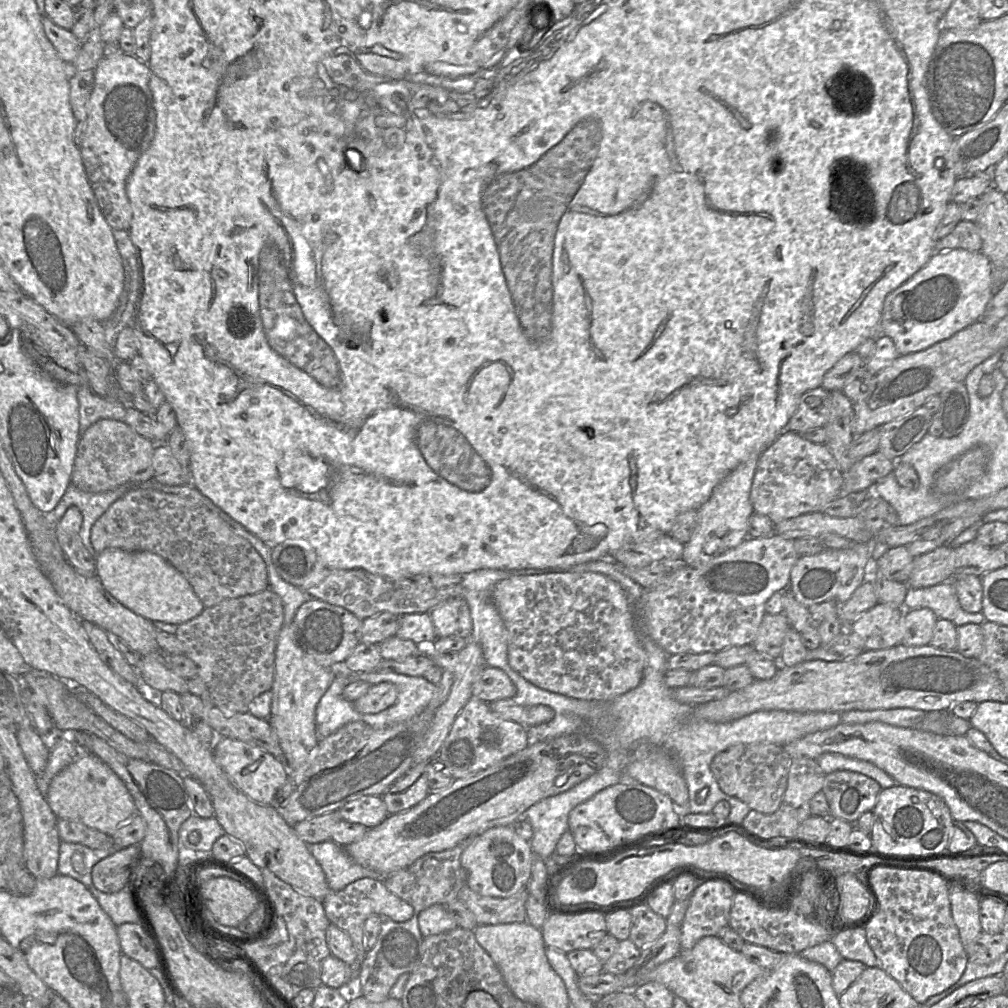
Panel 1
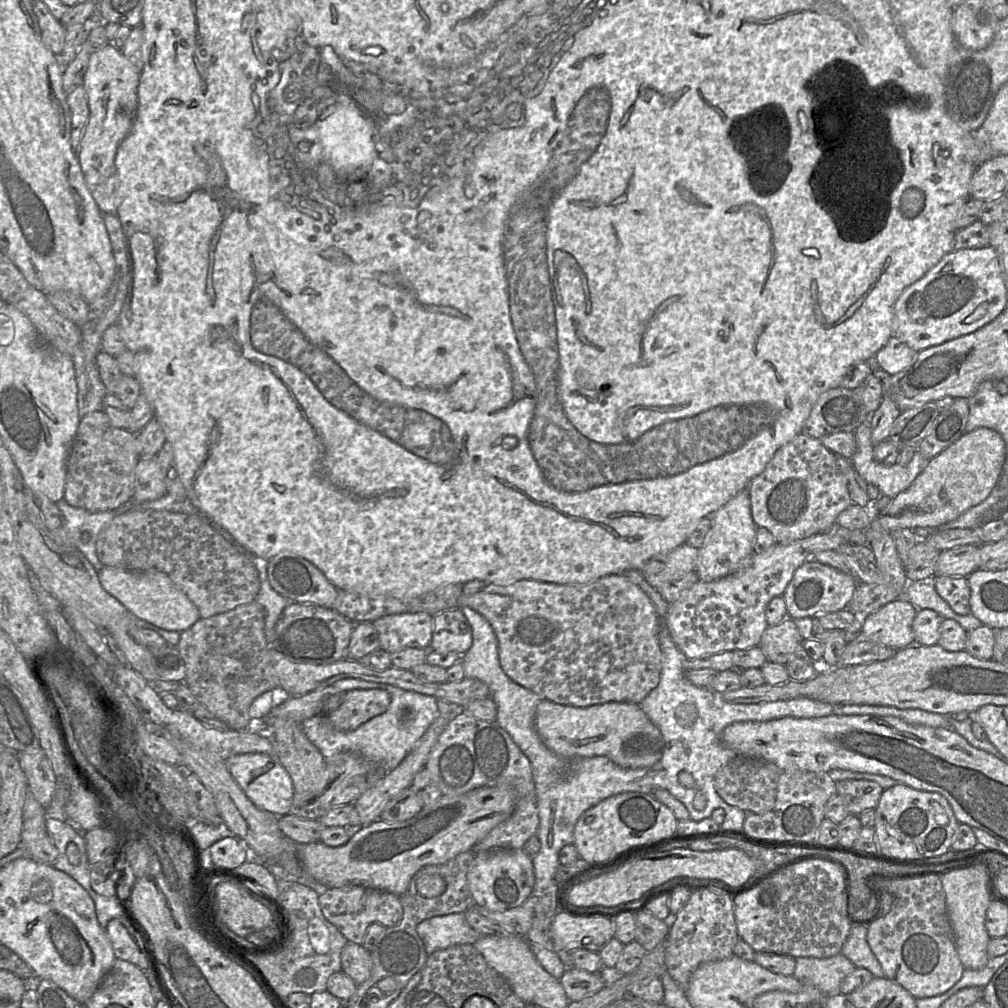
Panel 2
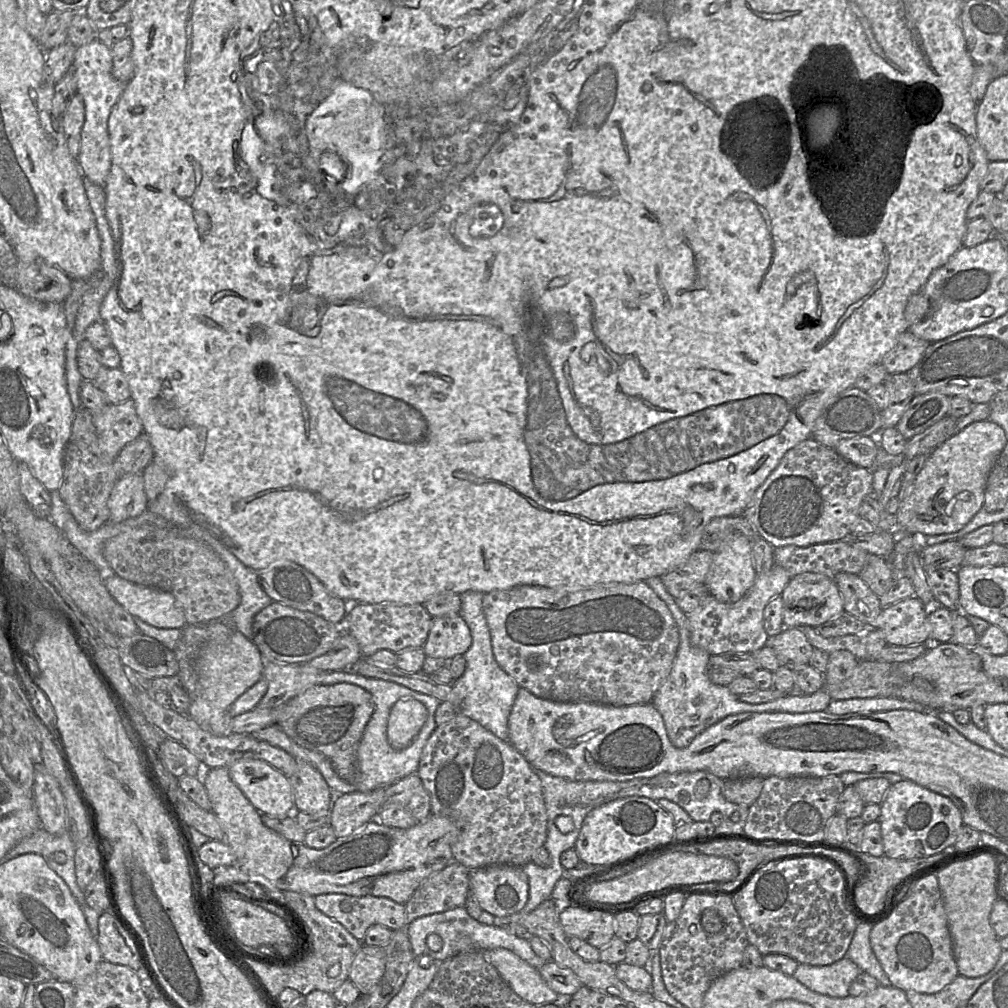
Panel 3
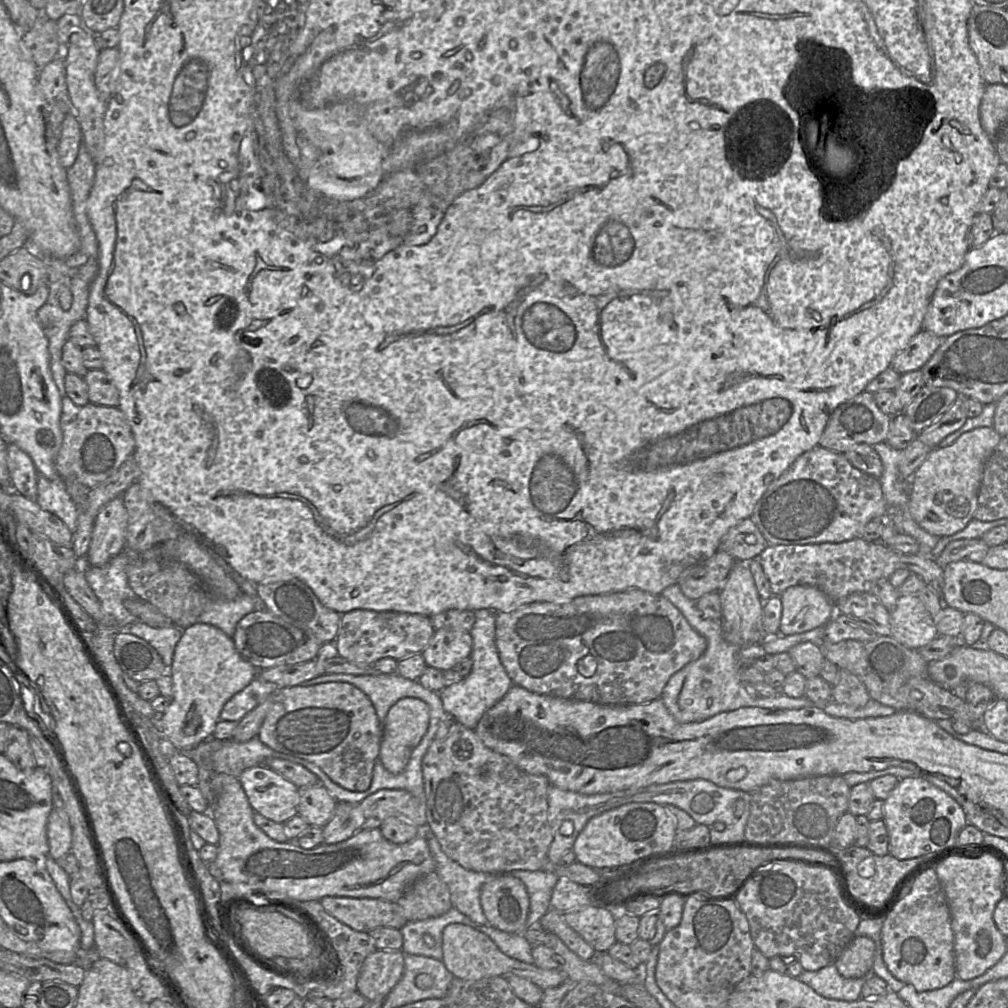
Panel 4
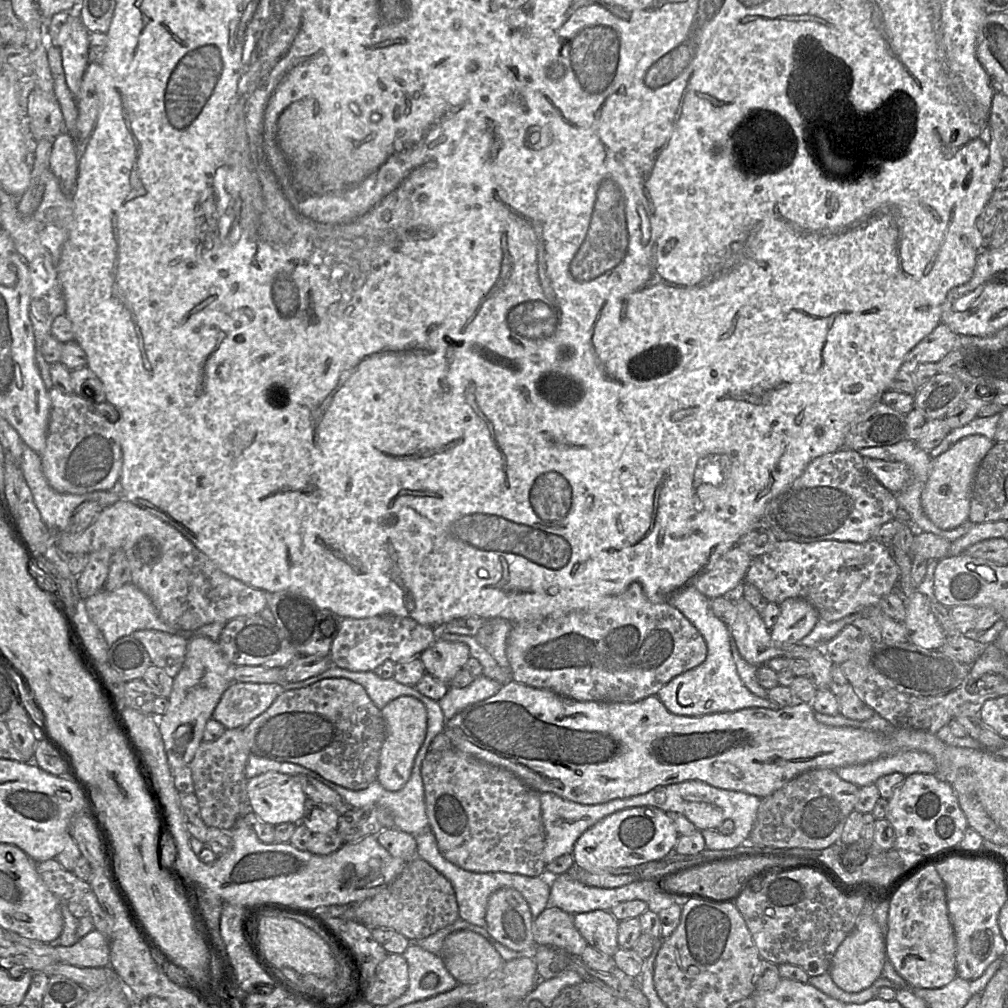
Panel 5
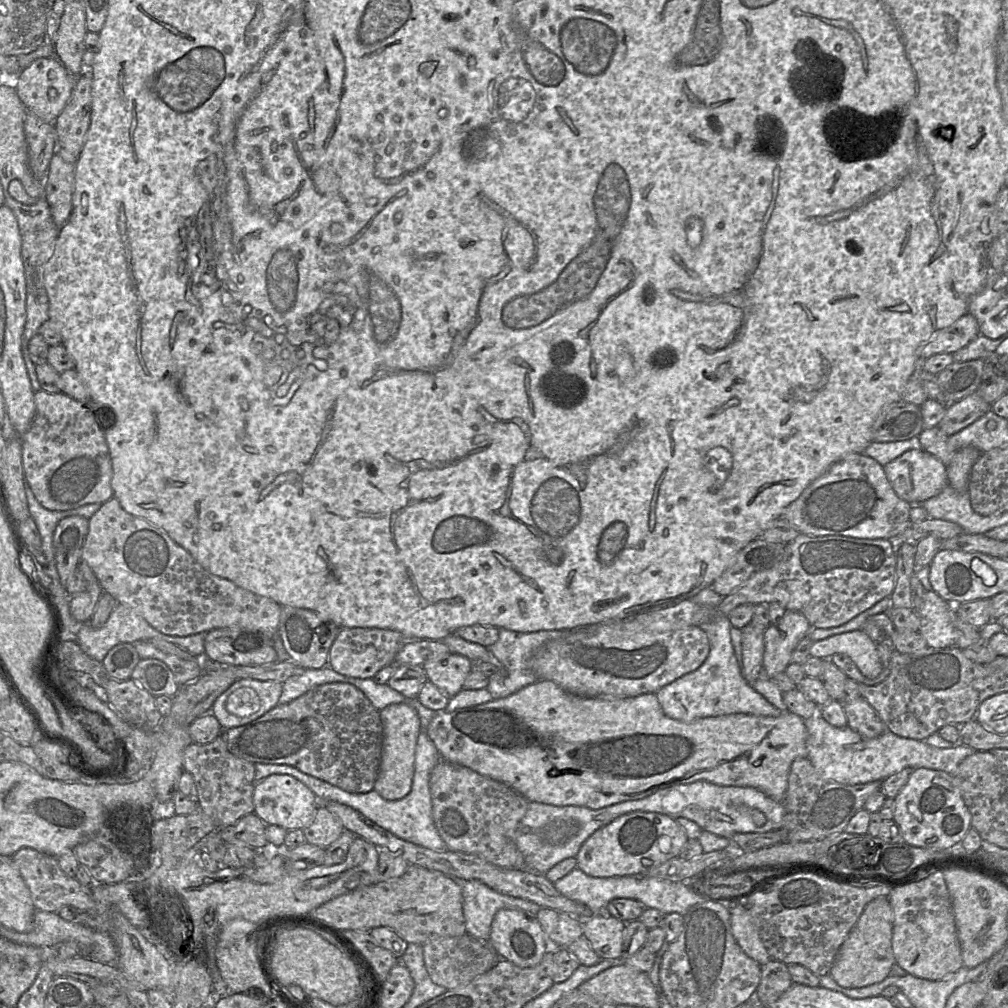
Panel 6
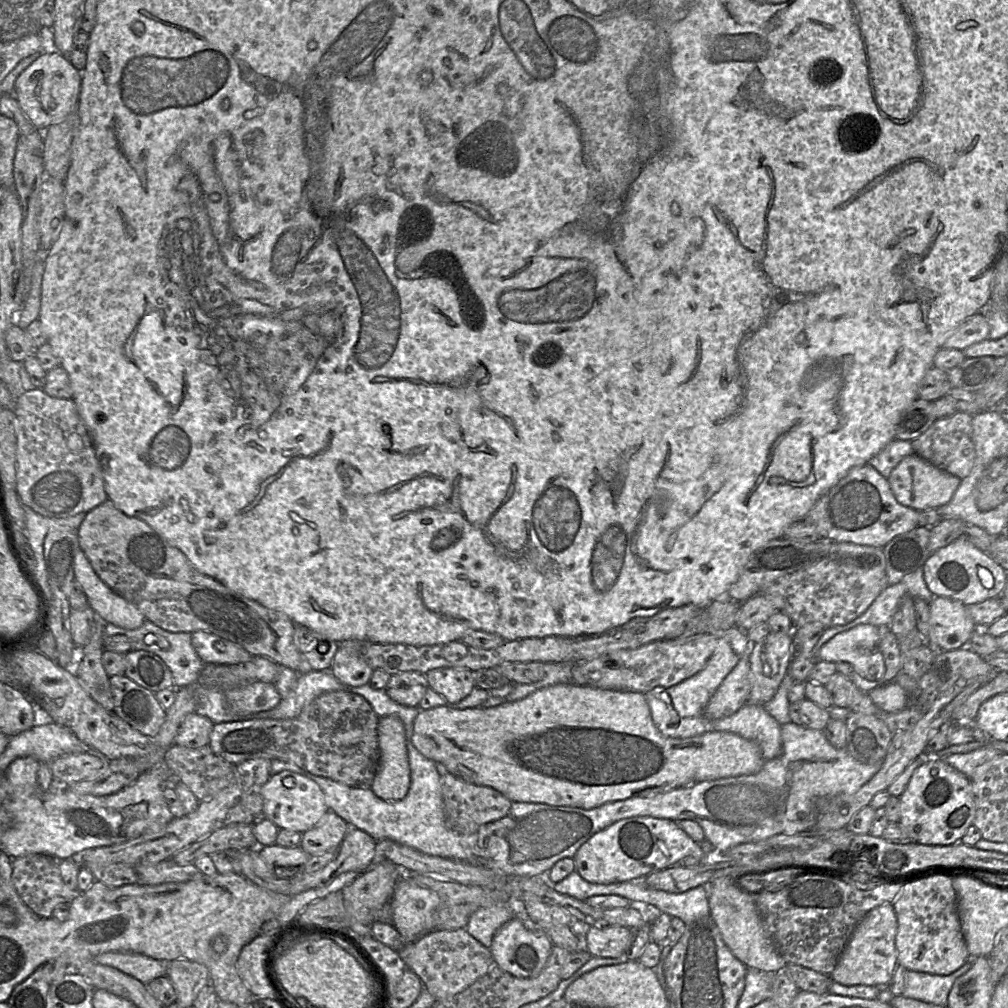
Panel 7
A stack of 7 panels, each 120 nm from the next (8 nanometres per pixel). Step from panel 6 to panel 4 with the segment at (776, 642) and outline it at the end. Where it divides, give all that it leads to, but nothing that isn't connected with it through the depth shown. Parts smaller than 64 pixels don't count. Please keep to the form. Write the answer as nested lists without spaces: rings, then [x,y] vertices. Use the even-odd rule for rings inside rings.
[[[795,585],[781,595],[782,615],[779,634],[789,636],[825,625],[836,613],[824,592],[808,585]]]

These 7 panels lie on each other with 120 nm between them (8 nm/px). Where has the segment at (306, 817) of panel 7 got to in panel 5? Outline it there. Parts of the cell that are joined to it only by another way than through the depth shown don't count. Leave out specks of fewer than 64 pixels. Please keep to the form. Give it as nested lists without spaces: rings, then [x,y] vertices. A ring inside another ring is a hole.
[[[268,771],[248,779],[251,810],[273,826],[302,823],[307,795],[296,776]]]

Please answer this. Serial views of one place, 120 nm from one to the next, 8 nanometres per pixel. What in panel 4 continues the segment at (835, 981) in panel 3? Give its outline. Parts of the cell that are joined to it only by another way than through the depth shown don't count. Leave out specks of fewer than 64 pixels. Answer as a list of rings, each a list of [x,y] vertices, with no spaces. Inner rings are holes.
[[[830,964],[817,971],[803,971],[797,979],[827,999],[856,1001],[860,999],[861,989],[868,977],[845,978]]]

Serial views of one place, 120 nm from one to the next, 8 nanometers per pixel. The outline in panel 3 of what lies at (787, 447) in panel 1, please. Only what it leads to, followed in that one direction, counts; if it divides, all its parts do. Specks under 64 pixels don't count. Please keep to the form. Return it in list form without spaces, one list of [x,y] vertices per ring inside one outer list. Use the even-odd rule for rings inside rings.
[[[812,437],[790,449],[764,483],[755,491],[743,515],[775,549],[788,545],[806,547],[813,544],[841,541],[851,533],[851,525],[860,516],[859,508],[866,495],[873,494],[873,474],[856,466]]]

